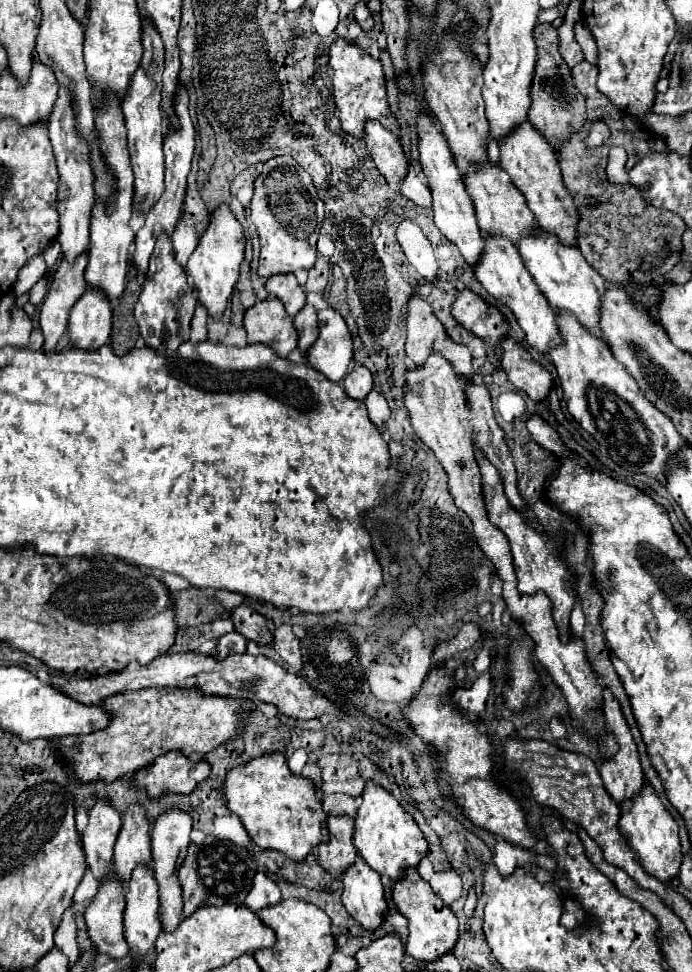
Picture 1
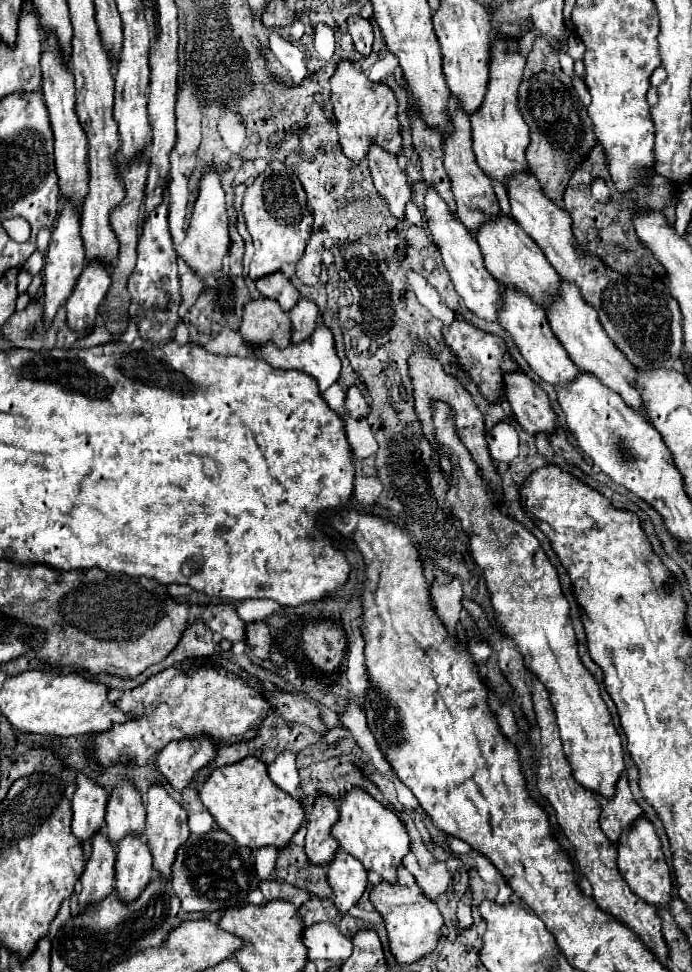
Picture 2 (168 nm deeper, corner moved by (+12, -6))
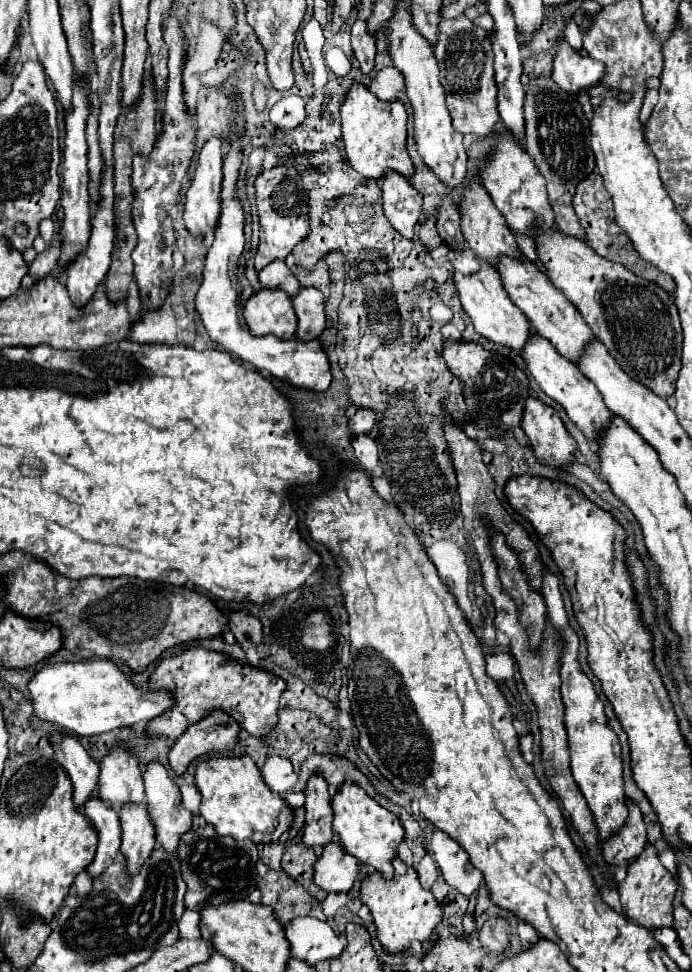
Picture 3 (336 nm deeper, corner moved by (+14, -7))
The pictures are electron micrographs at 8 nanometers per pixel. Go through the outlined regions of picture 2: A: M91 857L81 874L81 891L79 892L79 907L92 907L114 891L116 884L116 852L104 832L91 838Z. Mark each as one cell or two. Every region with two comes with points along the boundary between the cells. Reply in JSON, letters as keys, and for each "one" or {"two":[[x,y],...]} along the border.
{"A":"one"}

